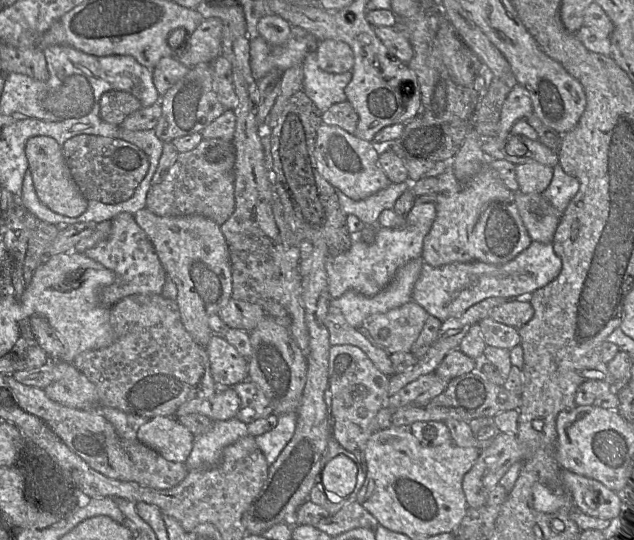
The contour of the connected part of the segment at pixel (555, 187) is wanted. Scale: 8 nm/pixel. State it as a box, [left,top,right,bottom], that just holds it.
[542,163,579,214]

